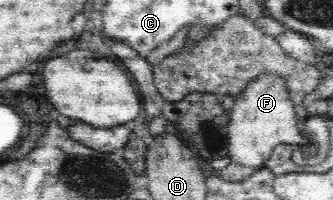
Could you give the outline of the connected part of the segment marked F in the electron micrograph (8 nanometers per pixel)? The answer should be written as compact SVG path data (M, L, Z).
M265 74L252 81L244 94L235 100L230 113L227 140L230 163L253 168L253 171L266 169L266 163L275 147L287 143L301 143L302 132L297 127L293 107L281 76Z

